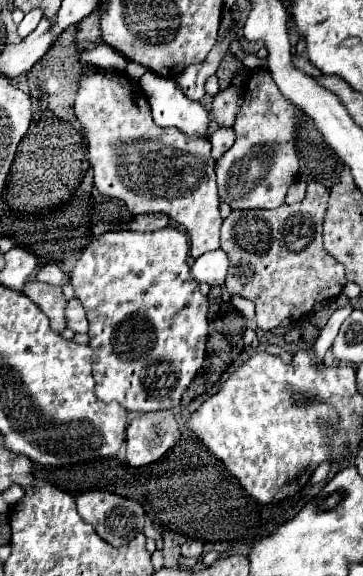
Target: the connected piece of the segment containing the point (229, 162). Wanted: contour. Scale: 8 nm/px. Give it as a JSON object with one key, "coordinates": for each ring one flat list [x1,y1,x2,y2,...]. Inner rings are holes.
{"coordinates":[[264,68,254,70,244,86,244,104,234,122,236,142,234,146,216,160,216,178,220,200,232,208,278,208,284,204,288,188,294,184,300,168,296,152,296,134,304,120,302,110,294,106],[272,110,272,118,264,112]]}

